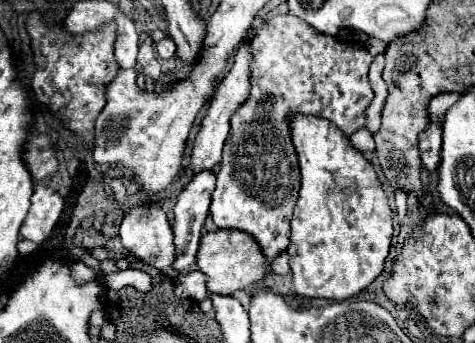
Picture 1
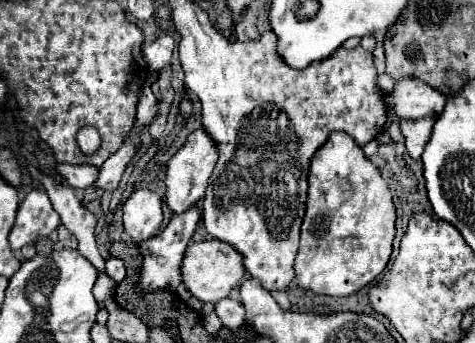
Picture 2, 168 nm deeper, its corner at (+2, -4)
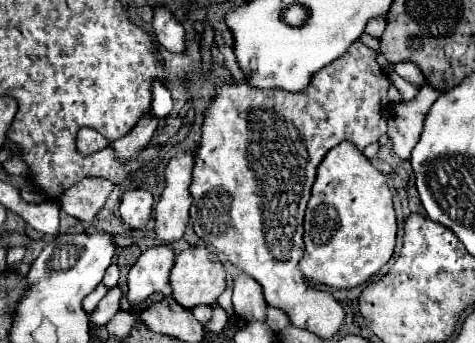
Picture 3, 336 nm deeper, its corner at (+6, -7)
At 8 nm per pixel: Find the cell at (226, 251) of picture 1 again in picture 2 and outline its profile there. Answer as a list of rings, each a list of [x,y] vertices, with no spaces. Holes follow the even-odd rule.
[[[211,239],[211,241],[191,243],[187,247],[185,259],[181,265],[181,275],[183,275],[183,283],[193,293],[193,297],[197,297],[203,303],[205,301],[217,303],[219,299],[229,297],[231,289],[237,287],[245,279],[245,265],[241,261],[241,253],[237,253],[237,249],[233,249],[233,245],[229,247],[227,243]]]

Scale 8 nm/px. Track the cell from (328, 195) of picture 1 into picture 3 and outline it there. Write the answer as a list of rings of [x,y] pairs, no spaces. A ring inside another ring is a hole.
[[[339,144],[319,164],[307,204],[305,256],[299,262],[305,278],[337,290],[365,284],[393,256],[395,238],[397,222],[385,176],[353,144]]]

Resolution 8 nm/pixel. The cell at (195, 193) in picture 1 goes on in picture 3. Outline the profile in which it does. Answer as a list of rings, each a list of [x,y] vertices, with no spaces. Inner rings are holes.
[[[155,246],[145,250],[129,272],[129,292],[127,300],[131,304],[141,304],[151,294],[171,296],[169,272],[173,268],[175,254],[171,246]]]

